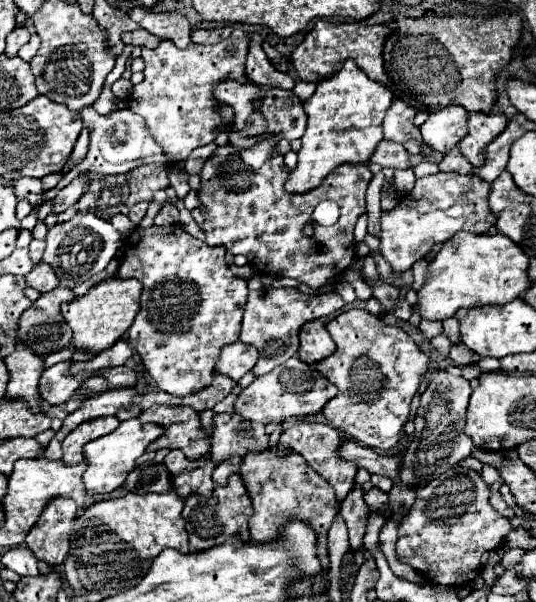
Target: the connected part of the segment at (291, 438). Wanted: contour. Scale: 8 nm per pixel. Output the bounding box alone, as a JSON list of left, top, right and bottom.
[278,421,358,501]

